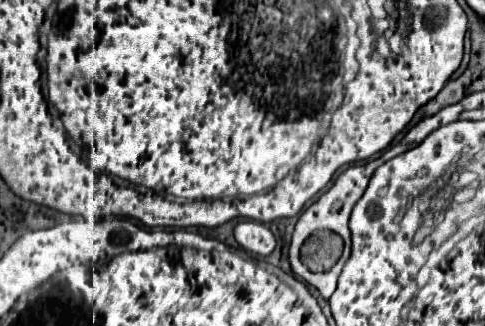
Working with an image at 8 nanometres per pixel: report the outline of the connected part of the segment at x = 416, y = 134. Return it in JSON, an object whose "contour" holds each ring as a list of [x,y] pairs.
{"contour":[[[439,114],[428,117],[412,127],[404,139],[412,143],[421,143],[432,131],[440,126]]]}

